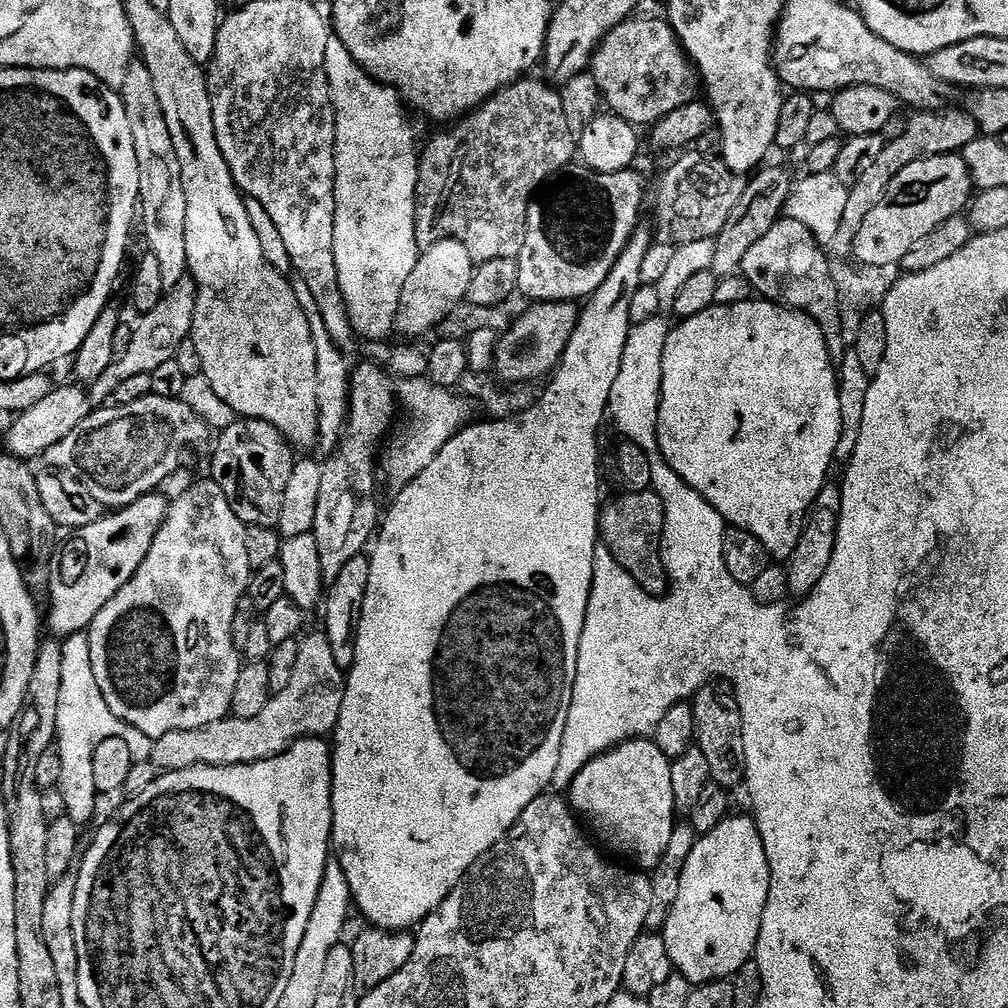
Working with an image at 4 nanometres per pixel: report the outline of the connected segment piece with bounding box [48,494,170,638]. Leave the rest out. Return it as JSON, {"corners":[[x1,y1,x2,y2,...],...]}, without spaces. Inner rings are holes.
{"corners":[[160,495,143,496,130,506,101,516,98,522,90,526,75,529,73,536,76,537,65,546,64,553,60,556,60,581,57,584,55,581,50,588,52,609,48,612,48,624,57,632,57,637,67,638,76,632,87,630,94,622,98,610,102,610,106,602,110,602,110,598,114,598,114,594,118,594,118,590,122,590,122,586,134,578,138,566,142,566,146,554,150,554,150,546,154,546,154,538,168,513,169,497]]}

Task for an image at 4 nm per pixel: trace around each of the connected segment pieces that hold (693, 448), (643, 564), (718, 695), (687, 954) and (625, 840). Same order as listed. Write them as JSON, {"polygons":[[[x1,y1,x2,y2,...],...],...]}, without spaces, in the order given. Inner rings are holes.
{"polygons":[[[755,298,756,300,744,300,741,304,723,304,717,303,711,308,702,310,702,314,694,314,693,316,681,319,680,325,673,327,669,331,666,338,666,350,662,354,662,390,660,391,660,409,658,410,658,422,656,423,656,441,660,447,660,453,664,456,665,462,675,472,687,482,693,490,698,494,702,494,702,498,706,498,706,502,710,502,710,506,714,506,714,510,721,518,724,519,731,527,741,528,750,534,754,534,764,543,764,549,768,552,769,557,776,562,787,562,792,559,794,550,798,546,798,538,802,538,802,530,808,519,808,514,812,510,813,502,818,498,818,494,826,487,824,480,828,476,828,467,832,464,832,459,836,456,836,447,840,444,840,431,844,428,844,404,840,401,840,384,836,381,837,365,832,359,832,355,828,352,828,343,822,334,822,330,813,320,804,312,795,312,792,308,786,308,783,304,774,304,771,300,763,298]],[[628,492,620,504,605,503,600,509,600,535,607,551,638,582,648,596,663,598,670,591,668,572,660,556,660,539,664,537,664,503,657,492]],[[713,682,705,688,699,688,690,701,696,723,696,744,706,754,706,763,710,766,712,783,723,788,735,790,745,783,746,746,744,745,744,727,742,714,735,695,724,682]],[[729,815,714,830,703,833,686,858,678,902,662,929,673,969,694,986,735,977,756,951,771,877,766,846,751,815]],[[655,739,628,740,582,766,566,796,572,811,592,823,595,839,609,853,617,852,633,860,628,862,637,869,655,870,670,846,670,834,678,823,671,769,672,761,658,750]]]}

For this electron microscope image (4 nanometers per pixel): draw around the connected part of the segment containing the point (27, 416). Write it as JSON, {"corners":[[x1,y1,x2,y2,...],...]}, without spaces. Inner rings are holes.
{"corners":[[186,275,182,278,182,282,178,282,178,286,165,291,164,297,158,302,158,306,154,306,154,310,145,312,139,317,140,324,137,323,134,327,126,354,115,357,106,372,92,381,90,389,92,389,93,404,88,397,87,387,53,387,52,392,46,394,46,398,42,398,13,419,16,421,8,428,8,441,6,441,8,451,25,462,35,461,35,456,36,459,43,457,44,453,50,450,50,446,62,442,62,438,66,438,66,434,70,434,74,426,78,426,91,414,94,405,100,406,111,401,115,390,125,382,126,378,132,378,134,375,152,375,154,370,158,370,158,366,162,366,162,362,176,359,176,351,182,342,191,337,195,305,196,281,191,275]]}

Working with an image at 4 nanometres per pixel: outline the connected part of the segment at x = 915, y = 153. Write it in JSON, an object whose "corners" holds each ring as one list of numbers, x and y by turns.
{"corners":[[971,111,921,112,913,115,906,126,906,134,902,138,894,138,885,143,871,164,865,167,860,177,851,184,846,200,846,211,842,214,842,226,838,226,838,234,832,240,831,251,851,253,854,238,858,238,858,230,862,230,862,222,866,222,866,214,878,206,878,202,886,194,890,182,910,162,925,160,931,156,951,156,963,153,964,147,978,138,976,120]]}

